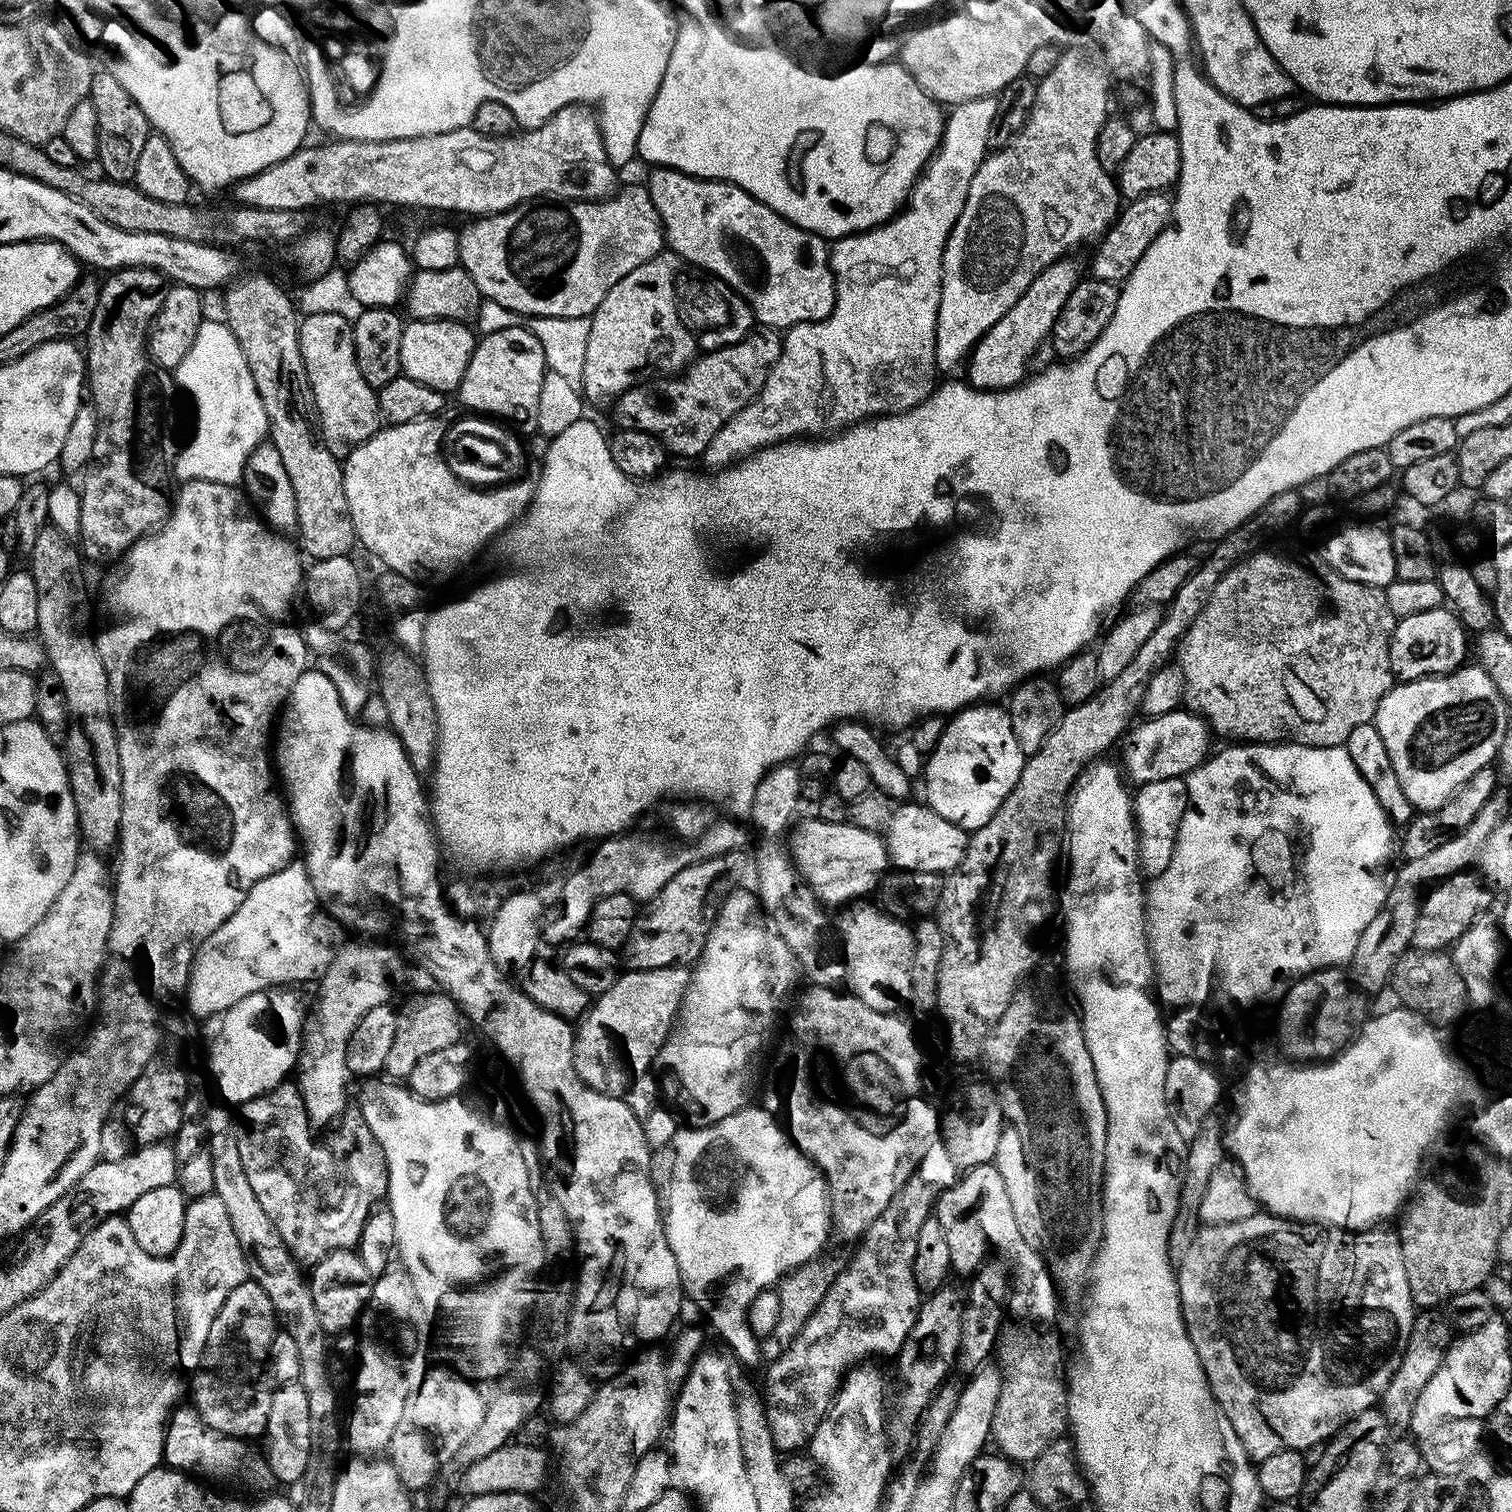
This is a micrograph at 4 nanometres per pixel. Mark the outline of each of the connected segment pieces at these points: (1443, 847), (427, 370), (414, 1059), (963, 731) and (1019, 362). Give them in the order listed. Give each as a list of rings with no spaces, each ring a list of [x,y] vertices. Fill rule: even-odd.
[[[1502,786],[1497,787],[1493,796],[1487,800],[1476,818],[1451,838],[1450,841],[1440,844],[1435,850],[1429,852],[1421,858],[1406,860],[1399,870],[1398,876],[1394,878],[1393,893],[1394,899],[1391,905],[1392,921],[1388,924],[1388,929],[1380,936],[1380,941],[1372,948],[1372,953],[1368,956],[1368,965],[1364,968],[1364,988],[1368,992],[1385,991],[1386,985],[1392,976],[1395,964],[1402,958],[1412,943],[1415,932],[1415,923],[1420,916],[1420,894],[1418,896],[1416,888],[1420,880],[1445,880],[1456,876],[1460,870],[1464,869],[1471,861],[1472,863],[1479,857],[1480,848],[1484,844],[1489,834],[1493,832],[1494,826],[1499,819],[1503,819],[1509,813],[1510,796]]]
[[[412,320],[405,323],[402,334],[403,375],[445,394],[455,393],[466,374],[477,337],[467,323],[458,320]],[[473,334],[473,336],[472,336]]]
[[[432,992],[422,997],[410,1012],[410,1016],[401,1021],[398,1034],[395,1035],[393,1049],[387,1059],[385,1073],[396,1078],[411,1077],[418,1062],[439,1050],[461,1043],[464,1032],[464,1014],[456,1000],[448,993]]]
[[[977,702],[967,708],[961,708],[945,723],[936,748],[926,756],[928,765],[924,768],[924,792],[928,795],[928,807],[969,834],[990,822],[998,806],[1002,806],[1010,790],[1014,790],[1026,759],[1024,751],[1018,746],[1018,738],[1014,738],[1007,711],[1001,705],[999,708],[992,703],[996,702]]]
[[[1071,257],[1056,260],[1018,298],[1018,302],[1006,312],[976,343],[969,353],[966,365],[967,383],[984,391],[1000,391],[1021,383],[1028,374],[1026,366],[1038,346],[1051,335],[1054,324],[1068,296],[1079,282],[1081,274]]]

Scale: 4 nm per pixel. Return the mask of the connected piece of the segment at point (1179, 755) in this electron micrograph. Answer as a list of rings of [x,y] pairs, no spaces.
[[[1177,710],[1170,714],[1144,718],[1141,721],[1137,728],[1135,725],[1127,733],[1126,739],[1123,741],[1125,744],[1122,768],[1127,779],[1131,783],[1133,780],[1134,785],[1141,786],[1172,777],[1187,777],[1188,773],[1194,771],[1198,765],[1203,764],[1209,755],[1208,736],[1210,737],[1210,729],[1196,713]]]

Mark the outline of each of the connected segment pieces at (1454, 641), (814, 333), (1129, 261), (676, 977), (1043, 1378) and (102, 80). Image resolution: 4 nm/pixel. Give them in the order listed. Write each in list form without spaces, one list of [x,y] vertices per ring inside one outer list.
[[[1441,606],[1434,610],[1426,610],[1422,614],[1410,614],[1401,616],[1395,621],[1394,627],[1390,632],[1388,641],[1389,666],[1393,677],[1397,681],[1405,680],[1425,680],[1428,676],[1442,676],[1453,671],[1454,665],[1464,656],[1464,647],[1469,647],[1470,640],[1467,640],[1466,629],[1460,621],[1460,617],[1455,611]]]
[[[983,96],[977,100],[967,100],[965,104],[955,105],[947,113],[944,121],[944,133],[940,139],[940,146],[932,154],[932,159],[924,165],[923,172],[916,178],[912,190],[908,194],[906,207],[899,214],[880,224],[877,228],[871,228],[868,232],[857,232],[855,236],[842,236],[835,241],[830,248],[832,262],[832,274],[836,278],[836,301],[834,310],[824,320],[814,322],[802,322],[795,324],[783,333],[780,346],[780,356],[772,364],[768,376],[764,379],[764,385],[760,391],[752,397],[750,403],[741,412],[734,414],[723,424],[718,434],[710,440],[701,461],[710,470],[719,470],[729,466],[738,459],[751,456],[762,448],[783,440],[795,440],[797,438],[820,438],[825,434],[835,434],[843,429],[850,428],[862,420],[871,420],[877,416],[891,416],[898,412],[908,412],[914,406],[918,406],[927,396],[932,395],[934,385],[937,383],[938,369],[936,366],[936,323],[938,322],[938,306],[940,305],[940,283],[942,282],[942,258],[944,247],[950,238],[950,230],[954,222],[958,222],[958,214],[962,214],[962,206],[966,204],[966,194],[970,190],[970,182],[978,170],[978,166],[989,155],[988,139],[990,138],[990,122],[994,122],[994,110],[996,109],[996,96]]]
[[[1167,191],[1151,192],[1136,200],[1127,201],[1109,224],[1108,231],[1095,245],[1097,248],[1096,253],[1092,256],[1091,279],[1105,280],[1106,283],[1115,285],[1127,280],[1134,266],[1138,266],[1142,254],[1146,254],[1154,238],[1158,238],[1158,234],[1162,234],[1162,230],[1171,221],[1172,201],[1173,197]]]
[[[684,966],[659,968],[649,972],[625,971],[620,979],[614,982],[614,986],[610,986],[610,990],[606,990],[603,996],[591,1005],[590,1011],[583,1017],[584,1025],[575,1029],[574,1070],[578,1078],[582,1078],[582,1082],[595,1092],[607,1096],[627,1093],[630,1085],[655,1065],[660,1047],[668,1040],[668,1034],[674,1027],[674,1021],[680,1011],[680,1000],[688,989],[689,979],[689,969],[684,969]]]
[[[1028,1324],[1024,1328],[1024,1336],[1015,1340],[1012,1336],[1004,1336],[996,1344],[994,1363],[1000,1370],[1001,1390],[998,1394],[998,1404],[992,1418],[990,1431],[991,1443],[996,1443],[1001,1453],[1013,1462],[1025,1460],[1031,1462],[1046,1450],[1049,1444],[1057,1439],[1056,1431],[1066,1424],[1066,1384],[1062,1379],[1062,1360],[1052,1349],[1052,1340],[1048,1336],[1039,1336],[1036,1328]]]
[[[107,70],[97,71],[90,82],[87,100],[94,106],[94,115],[98,121],[98,148],[95,163],[109,180],[132,182],[136,179],[138,158],[142,154],[142,146],[146,146],[146,138],[150,134],[150,125],[146,114],[132,98],[126,94],[122,82],[114,78]]]

